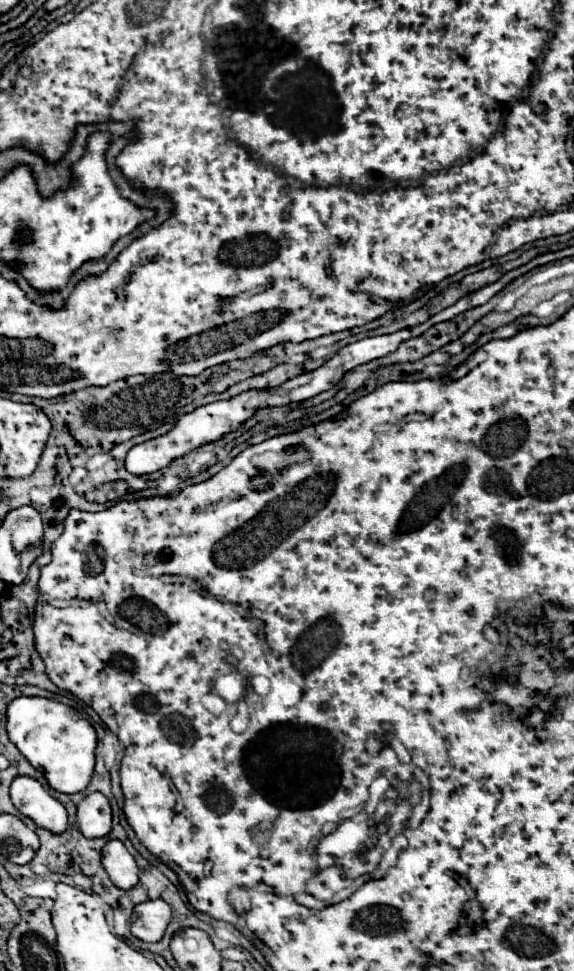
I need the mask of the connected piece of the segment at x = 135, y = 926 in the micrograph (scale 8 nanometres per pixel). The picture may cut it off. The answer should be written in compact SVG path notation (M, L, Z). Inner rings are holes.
M163 899L143 901L133 911L131 935L135 935L141 941L155 943L163 937L169 921L171 921L171 907Z

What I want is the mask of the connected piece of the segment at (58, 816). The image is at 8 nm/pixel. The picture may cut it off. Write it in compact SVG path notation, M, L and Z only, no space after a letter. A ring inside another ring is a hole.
M27 775L15 777L11 783L11 801L23 815L43 829L51 833L63 833L67 829L65 807L53 799L37 779Z

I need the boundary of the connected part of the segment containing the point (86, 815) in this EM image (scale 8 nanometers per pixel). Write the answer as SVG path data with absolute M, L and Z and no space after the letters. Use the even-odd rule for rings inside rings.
M89 793L77 805L77 825L89 839L105 837L111 831L111 805L103 793Z

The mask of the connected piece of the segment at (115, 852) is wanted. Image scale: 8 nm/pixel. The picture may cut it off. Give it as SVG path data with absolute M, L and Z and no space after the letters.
M107 841L101 863L115 887L127 891L139 883L139 869L131 853L121 841Z

